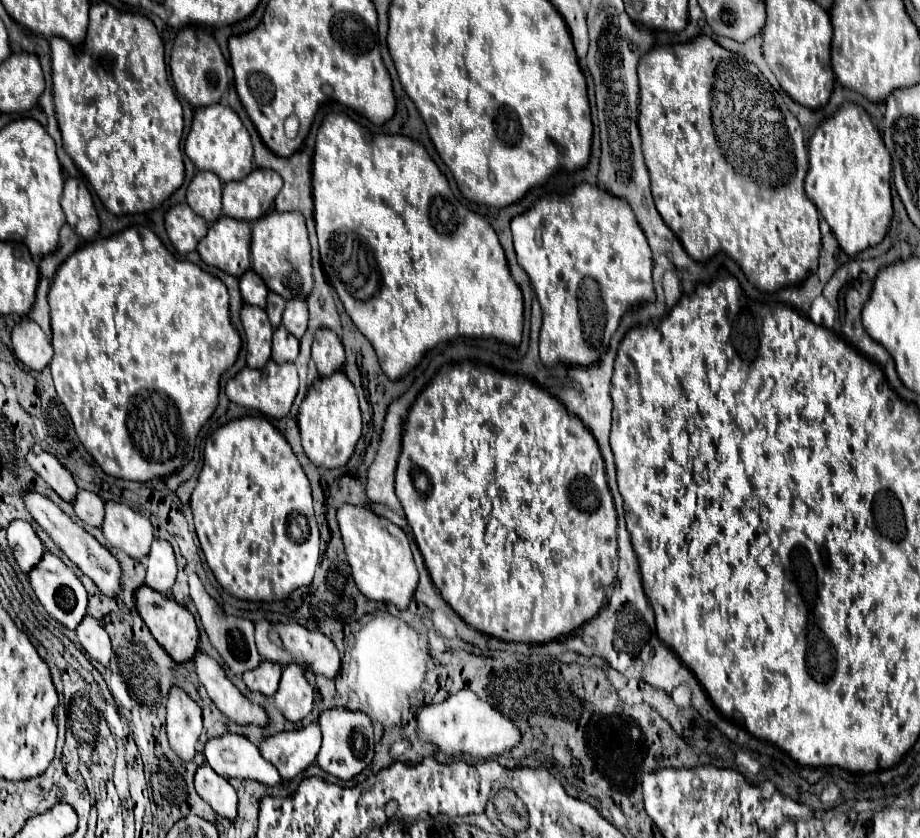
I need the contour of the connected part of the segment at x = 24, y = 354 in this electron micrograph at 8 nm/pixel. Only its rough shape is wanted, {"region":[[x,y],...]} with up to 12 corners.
{"region":[[28,317],[12,329],[18,361],[42,371],[52,359],[52,343]]}

